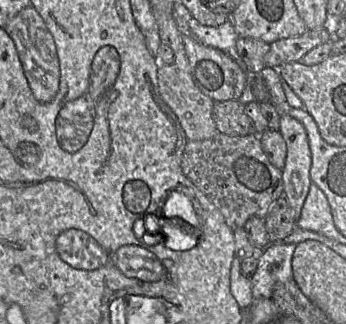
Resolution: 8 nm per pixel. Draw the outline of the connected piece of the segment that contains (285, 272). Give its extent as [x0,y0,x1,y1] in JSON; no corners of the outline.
[250,243,296,299]

